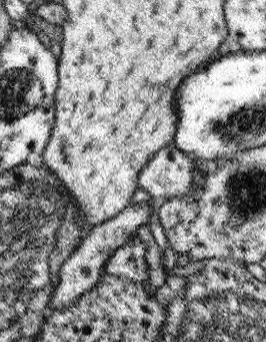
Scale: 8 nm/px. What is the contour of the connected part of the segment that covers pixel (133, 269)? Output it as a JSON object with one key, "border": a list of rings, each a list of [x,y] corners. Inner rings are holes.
{"border":[[[131,237],[118,247],[104,264],[109,275],[117,275],[121,279],[131,279],[135,283],[146,283],[149,277],[149,266],[145,260],[148,245],[137,237]]]}

